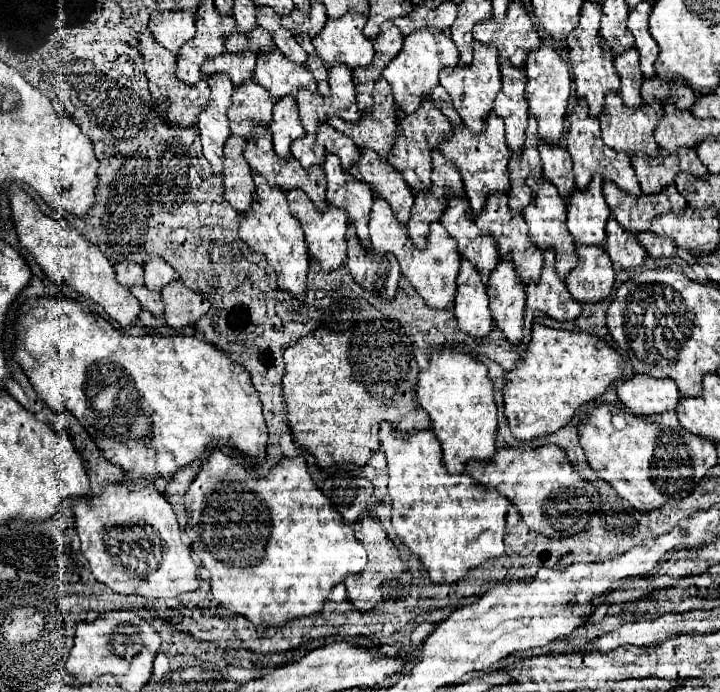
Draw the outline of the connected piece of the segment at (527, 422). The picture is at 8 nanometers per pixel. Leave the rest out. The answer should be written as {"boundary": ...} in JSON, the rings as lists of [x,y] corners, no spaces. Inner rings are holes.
{"boundary":[[[534,323],[532,341],[524,353],[524,359],[506,373],[504,387],[504,413],[512,435],[530,443],[536,437],[556,433],[566,427],[576,411],[592,403],[622,375],[622,355],[590,333],[570,333]]]}

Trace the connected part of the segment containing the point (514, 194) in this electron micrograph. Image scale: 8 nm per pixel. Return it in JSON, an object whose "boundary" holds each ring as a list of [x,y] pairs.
{"boundary":[[[524,181],[514,185],[512,191],[510,191],[510,211],[512,211],[512,215],[522,215],[524,207],[530,203],[530,199],[532,199],[532,189]]]}

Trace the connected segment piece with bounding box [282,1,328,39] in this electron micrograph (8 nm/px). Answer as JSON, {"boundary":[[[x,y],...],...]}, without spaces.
{"boundary":[[[312,1],[312,11],[310,13],[302,13],[302,11],[294,11],[290,17],[284,15],[282,17],[282,25],[292,33],[292,35],[302,35],[306,33],[310,39],[316,37],[316,31],[324,29],[324,23],[328,21],[326,9],[320,1]]]}

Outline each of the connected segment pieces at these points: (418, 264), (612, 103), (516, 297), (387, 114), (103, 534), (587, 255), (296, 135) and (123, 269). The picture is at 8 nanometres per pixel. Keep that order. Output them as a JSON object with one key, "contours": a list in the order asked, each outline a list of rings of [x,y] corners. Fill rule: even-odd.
{"contours":[[[[374,199],[372,205],[372,215],[370,215],[370,239],[372,239],[372,249],[380,255],[392,253],[398,263],[402,277],[410,281],[410,285],[420,293],[424,303],[432,309],[452,309],[454,299],[456,299],[456,277],[460,271],[460,253],[456,251],[456,243],[448,239],[448,233],[444,233],[444,227],[440,223],[432,223],[430,233],[428,233],[428,247],[424,251],[418,251],[412,239],[408,237],[406,229],[402,229],[396,223],[396,217],[392,215],[388,203],[384,199]]],[[[608,93],[604,111],[600,115],[600,127],[602,127],[602,139],[606,145],[610,145],[616,153],[626,153],[628,157],[644,155],[648,159],[654,159],[660,151],[658,143],[654,141],[654,129],[664,117],[662,103],[656,99],[652,105],[642,105],[638,109],[628,109],[618,93]]],[[[500,261],[496,265],[492,279],[486,283],[486,291],[496,327],[512,347],[518,347],[524,337],[526,293],[520,279],[516,279],[516,271],[512,271],[512,263]]],[[[380,77],[374,87],[372,115],[362,115],[360,123],[344,123],[342,119],[328,119],[328,123],[336,131],[350,137],[358,149],[372,149],[382,159],[390,157],[392,147],[400,135],[398,107],[384,77]]],[[[112,483],[88,503],[76,503],[74,515],[92,575],[114,593],[170,599],[198,589],[192,549],[180,537],[172,505],[156,489],[128,489]]],[[[580,247],[578,249],[578,267],[566,277],[566,287],[572,293],[572,297],[580,303],[598,303],[606,299],[614,287],[614,267],[612,261],[608,259],[608,253],[604,247]]],[[[286,95],[284,99],[276,101],[274,115],[270,123],[270,133],[274,139],[274,151],[280,159],[290,159],[290,145],[292,141],[304,137],[304,127],[298,117],[298,105],[292,95]]],[[[118,263],[114,265],[116,269],[116,279],[124,287],[134,287],[134,285],[144,285],[144,271],[136,263]]]]}

